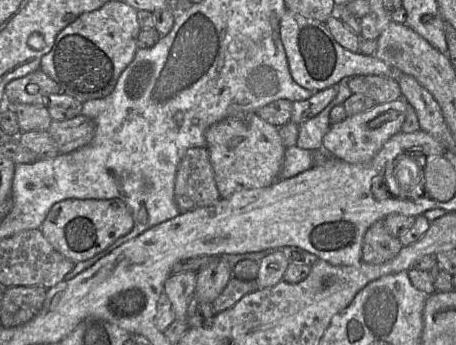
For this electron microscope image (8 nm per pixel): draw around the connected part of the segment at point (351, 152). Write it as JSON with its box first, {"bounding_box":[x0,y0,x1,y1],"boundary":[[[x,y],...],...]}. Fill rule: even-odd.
{"bounding_box":[323,99,408,164],"boundary":[[[399,99],[377,104],[366,112],[347,116],[343,121],[330,126],[323,138],[323,149],[333,157],[352,164],[368,163],[393,135],[401,132],[407,108],[408,103]]]}

